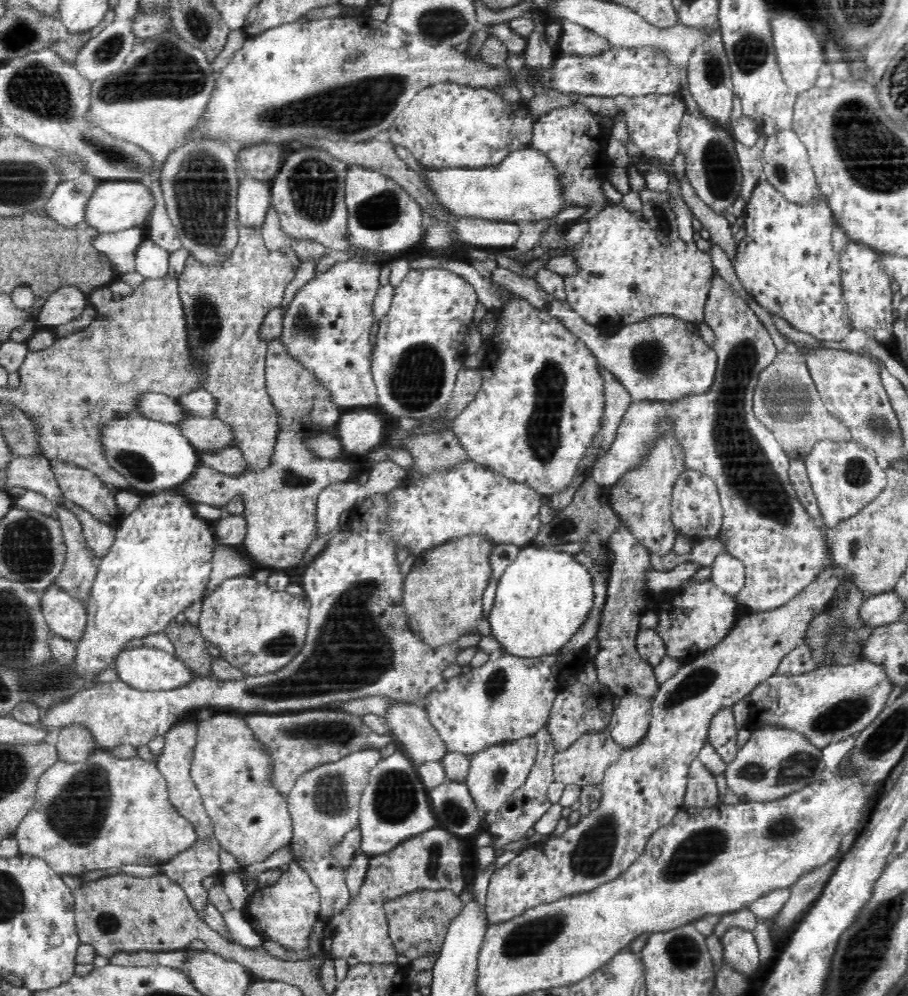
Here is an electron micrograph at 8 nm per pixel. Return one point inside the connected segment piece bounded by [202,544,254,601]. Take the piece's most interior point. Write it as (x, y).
(226, 564)

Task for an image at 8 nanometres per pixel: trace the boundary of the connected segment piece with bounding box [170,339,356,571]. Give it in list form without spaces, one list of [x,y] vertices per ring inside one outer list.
[[[279,339],[268,342],[265,372],[267,389],[277,411],[280,411],[280,432],[274,443],[272,466],[266,470],[250,471],[247,468],[239,476],[231,476],[201,462],[192,480],[170,489],[182,491],[186,497],[208,506],[223,507],[233,498],[244,498],[242,515],[248,521],[248,529],[241,545],[261,567],[283,571],[302,565],[304,551],[317,538],[318,495],[330,484],[350,478],[352,466],[356,464],[317,457],[306,447],[304,440],[334,427],[343,410],[334,402],[332,391],[317,378],[317,374],[290,355],[288,345]]]

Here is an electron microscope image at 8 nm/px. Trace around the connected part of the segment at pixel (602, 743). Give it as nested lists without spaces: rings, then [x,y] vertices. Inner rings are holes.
[[[609,726],[604,727],[601,731],[582,733],[581,737],[573,744],[566,750],[554,753],[552,761],[554,780],[562,782],[566,786],[578,785],[582,787],[586,784],[598,786],[603,781],[606,770],[619,759],[619,754],[622,754],[624,749],[614,741]]]

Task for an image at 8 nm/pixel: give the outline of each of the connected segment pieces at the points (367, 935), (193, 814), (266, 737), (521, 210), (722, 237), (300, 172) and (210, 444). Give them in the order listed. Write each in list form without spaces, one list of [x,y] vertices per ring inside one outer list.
[[[436,826],[398,844],[388,853],[371,855],[369,867],[358,892],[346,908],[323,921],[322,952],[332,959],[344,959],[350,967],[360,964],[396,963],[397,950],[389,937],[388,918],[384,912],[385,900],[396,898],[416,889],[448,889],[460,894],[466,886],[462,876],[462,852],[458,836]]]
[[[181,721],[178,723],[178,726],[173,726],[168,733],[164,733],[163,737],[165,738],[165,745],[162,752],[157,755],[158,761],[156,766],[164,779],[166,779],[169,801],[186,820],[193,823],[198,839],[213,836],[213,822],[203,808],[201,794],[191,777],[192,758],[195,744],[197,743],[196,724]]]
[[[319,708],[292,712],[291,714],[250,714],[243,717],[268,753],[274,758],[274,787],[287,795],[302,774],[320,765],[340,761],[350,753],[366,749],[384,749],[394,742],[393,735],[380,735],[368,728],[363,719],[346,712]]]
[[[530,145],[525,151],[512,153],[501,165],[492,167],[446,167],[446,170],[430,170],[426,172],[428,188],[430,188],[436,204],[456,218],[478,218],[490,222],[510,222],[526,224],[551,218],[559,211],[559,190],[555,180],[554,165],[543,154],[536,153]]]
[[[684,185],[681,191],[684,202],[693,212],[693,217],[699,220],[702,223],[702,227],[710,233],[710,240],[718,243],[732,260],[736,256],[737,247],[737,242],[732,234],[732,224],[725,216],[712,210],[705,202],[700,200],[693,188]]]
[[[293,146],[282,170],[270,185],[271,205],[278,213],[282,229],[294,241],[312,240],[328,249],[339,250],[354,257],[358,252],[347,244],[347,208],[345,178],[347,164],[322,150]]]
[[[192,414],[188,420],[174,425],[186,438],[190,439],[190,444],[198,449],[199,454],[220,447],[234,447],[236,435],[233,427],[214,417],[204,418]]]

